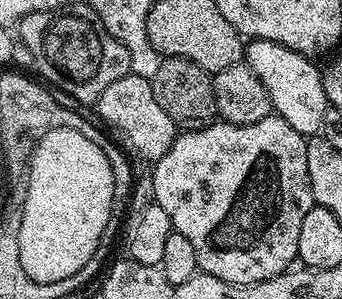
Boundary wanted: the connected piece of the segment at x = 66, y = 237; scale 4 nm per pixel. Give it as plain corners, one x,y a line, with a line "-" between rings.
69,128
53,129
51,132
45,133
43,138
34,146
34,151
30,155
29,170
25,175
26,189
27,193
25,191
25,194
22,196
24,201
24,216
21,217
20,223
20,263
24,266
25,273
35,282
65,281
65,277
70,277
73,273
77,273
85,265
85,261
89,261
93,257
94,250
97,249
101,235
105,231
106,222
110,219
110,209
114,203
113,170
110,169
105,153
101,153
101,149
97,149
97,145
93,141
89,141
84,134

